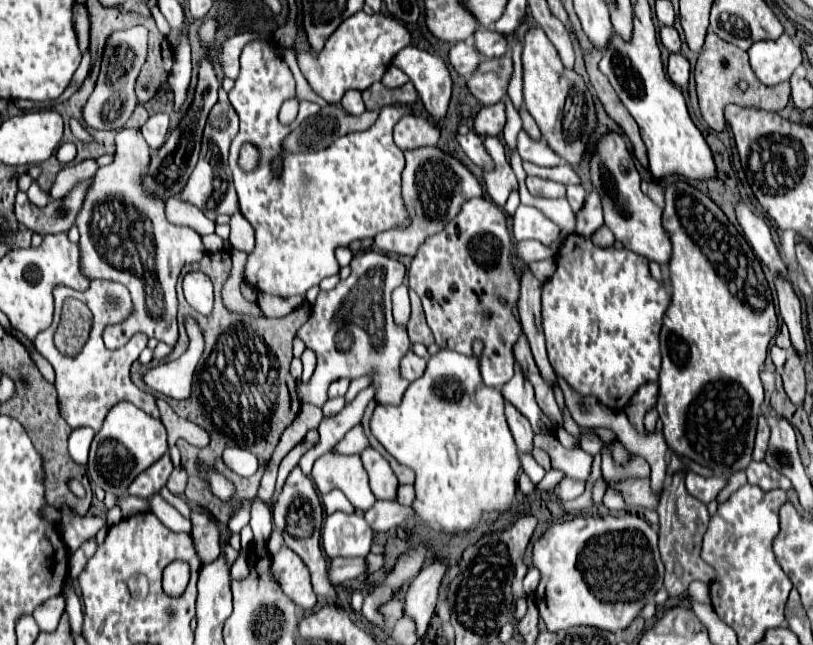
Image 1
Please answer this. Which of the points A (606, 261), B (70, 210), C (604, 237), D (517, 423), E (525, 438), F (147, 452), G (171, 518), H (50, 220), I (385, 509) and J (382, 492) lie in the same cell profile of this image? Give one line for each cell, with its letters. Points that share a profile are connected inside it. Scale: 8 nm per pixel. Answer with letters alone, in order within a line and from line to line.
A
B H
C
D E
F
G
I
J

